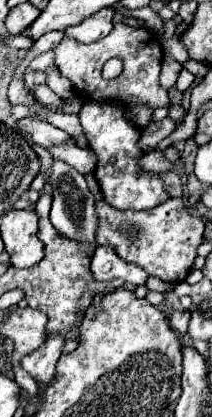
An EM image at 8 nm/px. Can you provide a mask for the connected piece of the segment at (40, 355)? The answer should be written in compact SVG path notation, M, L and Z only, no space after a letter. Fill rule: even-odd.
M49 334L45 344L37 352L33 352L33 356L25 356L25 360L21 360L21 366L39 384L47 384L55 376L55 364L63 352L63 346L65 346L65 336Z

